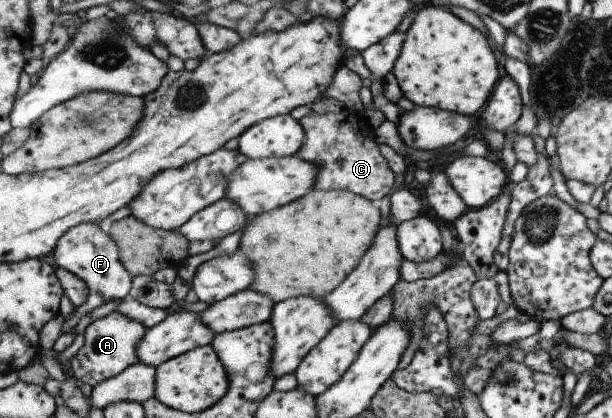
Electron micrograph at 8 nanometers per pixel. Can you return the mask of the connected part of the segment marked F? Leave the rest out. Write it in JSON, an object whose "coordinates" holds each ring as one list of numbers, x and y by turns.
{"coordinates":[[82,223,70,229,58,241,57,248,52,252,50,260,56,267,62,267,79,276,90,290,88,300,82,306,74,307,74,313,66,319,62,332,72,331,83,316,106,304,108,301,124,301,130,297,133,289,133,277,121,261,121,248,111,238,109,232,104,232,98,223]]}

